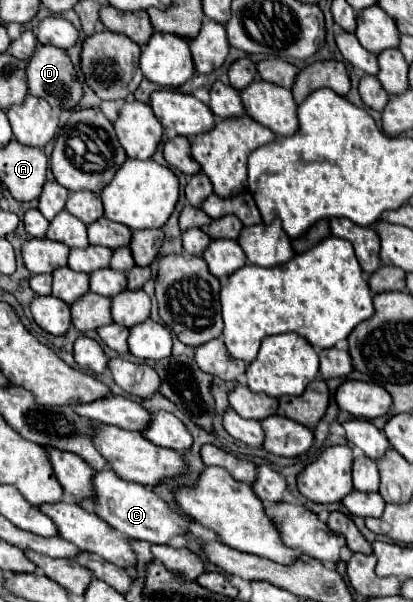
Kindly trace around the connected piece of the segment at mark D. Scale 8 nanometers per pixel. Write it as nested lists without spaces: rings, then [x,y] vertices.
[[[38,44],[36,52],[32,52],[32,56],[26,62],[26,78],[28,78],[28,92],[32,96],[44,98],[52,106],[54,112],[60,112],[60,108],[68,108],[68,110],[76,108],[76,104],[82,98],[82,86],[76,80],[74,66],[72,66],[70,58],[66,56],[66,52],[60,48],[52,48],[48,44],[46,46]]]

